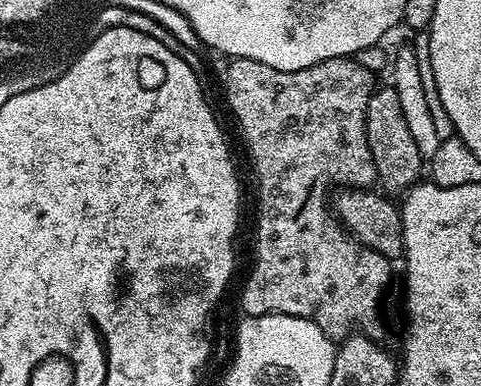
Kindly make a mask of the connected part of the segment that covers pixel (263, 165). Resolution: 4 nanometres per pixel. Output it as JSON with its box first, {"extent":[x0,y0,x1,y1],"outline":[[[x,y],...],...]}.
{"extent":[223,57,392,343],"outline":[[[236,57],[228,60],[227,78],[223,85],[227,88],[227,105],[233,116],[239,120],[239,129],[243,132],[243,141],[247,144],[247,153],[255,164],[255,177],[259,180],[259,230],[255,233],[255,266],[243,285],[243,313],[248,317],[263,317],[266,313],[284,313],[290,317],[304,317],[315,321],[321,331],[336,343],[342,343],[351,334],[360,331],[371,331],[379,321],[379,308],[383,305],[383,296],[391,285],[392,262],[377,251],[363,245],[358,238],[351,236],[337,220],[336,214],[329,208],[327,192],[331,185],[339,187],[371,187],[376,184],[373,155],[370,154],[369,143],[366,142],[366,108],[369,107],[371,94],[377,88],[376,74],[357,63],[351,57],[325,59],[313,67],[305,67],[301,71],[277,71],[277,67],[265,67],[265,63],[257,63],[257,59]]]}

